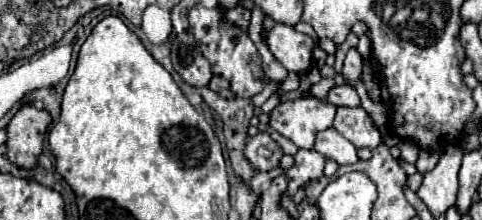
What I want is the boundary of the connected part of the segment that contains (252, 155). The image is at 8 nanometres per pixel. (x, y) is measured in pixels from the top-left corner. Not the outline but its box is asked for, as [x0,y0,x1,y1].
[245,133,283,171]

